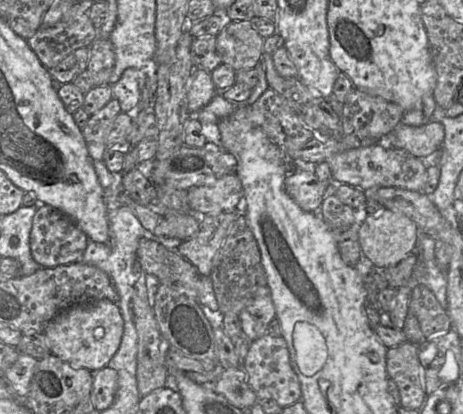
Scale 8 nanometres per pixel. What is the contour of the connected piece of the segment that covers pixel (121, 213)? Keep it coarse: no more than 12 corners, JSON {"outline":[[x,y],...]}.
{"outline":[[110,204],[109,242],[89,239],[80,261],[106,272],[124,320],[109,364],[137,363],[132,297],[139,240],[155,236]]}

